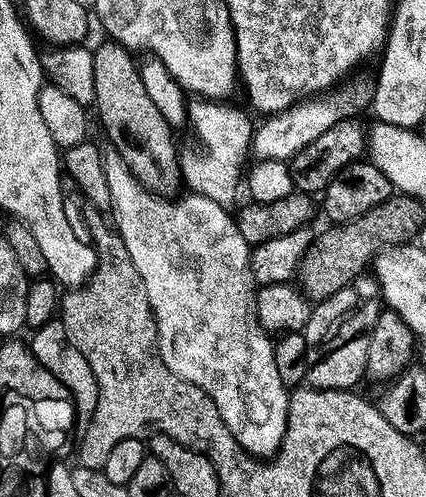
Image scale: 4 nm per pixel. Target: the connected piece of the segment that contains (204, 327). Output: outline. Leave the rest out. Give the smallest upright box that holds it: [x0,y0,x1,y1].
[103,149,291,461]

